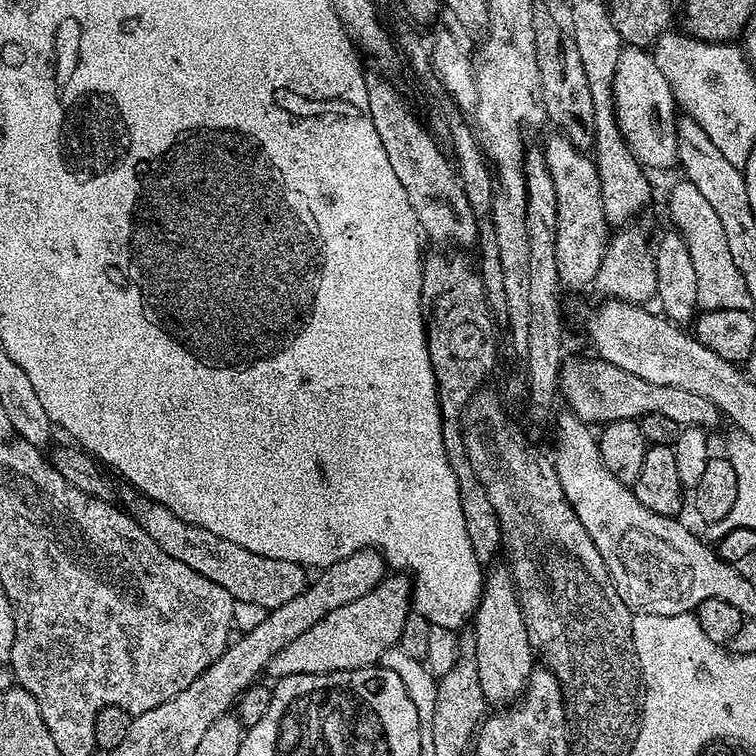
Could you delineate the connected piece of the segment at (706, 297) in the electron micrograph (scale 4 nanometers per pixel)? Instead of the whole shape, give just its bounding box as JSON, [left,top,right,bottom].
[668,182,753,312]

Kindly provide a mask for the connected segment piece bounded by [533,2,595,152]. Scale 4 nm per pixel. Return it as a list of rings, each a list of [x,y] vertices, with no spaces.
[[[540,4],[533,5],[534,10],[534,52],[537,55],[538,74],[541,77],[542,102],[544,115],[547,121],[554,123],[555,128],[561,135],[564,135],[576,149],[588,152],[595,147],[594,136],[594,104],[593,95],[590,94],[589,82],[586,81],[585,68],[578,55],[576,43],[568,36],[567,31],[562,30],[555,16],[549,8]]]

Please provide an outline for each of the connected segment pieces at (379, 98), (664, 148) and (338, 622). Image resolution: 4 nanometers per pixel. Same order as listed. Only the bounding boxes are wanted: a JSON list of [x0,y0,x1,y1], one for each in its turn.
[[364,74,477,250],[612,46,678,169],[266,574,414,681]]

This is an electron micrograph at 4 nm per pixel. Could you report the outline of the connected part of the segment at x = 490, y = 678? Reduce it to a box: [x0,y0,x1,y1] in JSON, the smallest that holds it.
[474,567,534,706]

